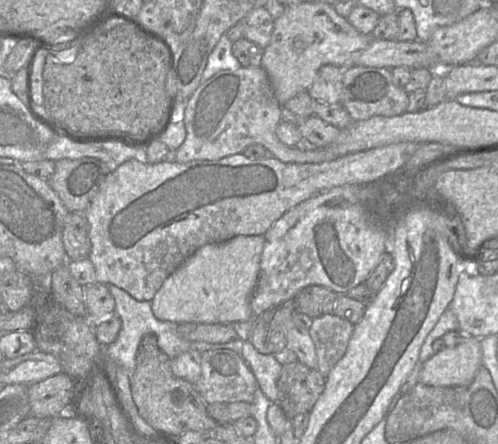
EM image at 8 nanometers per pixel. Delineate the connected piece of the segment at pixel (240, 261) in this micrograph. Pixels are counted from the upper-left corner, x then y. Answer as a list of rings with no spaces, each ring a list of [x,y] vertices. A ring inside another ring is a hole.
[[[239,235],[225,242],[202,246],[165,279],[150,301],[153,314],[159,320],[175,323],[234,324],[251,320],[250,300],[259,278],[264,243],[263,235]]]

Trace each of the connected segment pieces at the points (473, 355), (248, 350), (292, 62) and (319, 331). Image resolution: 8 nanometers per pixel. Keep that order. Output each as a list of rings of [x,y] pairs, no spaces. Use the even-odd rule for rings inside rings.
[[[464,335],[463,341],[454,348],[445,348],[434,353],[426,362],[419,373],[418,382],[436,387],[454,387],[470,384],[478,369],[482,366],[482,351],[478,338]]]
[[[249,339],[242,345],[241,356],[254,373],[258,386],[273,403],[278,401],[277,381],[282,371],[281,365],[273,354],[260,353]]]
[[[302,2],[286,6],[284,13],[275,19],[270,43],[264,48],[262,66],[282,106],[298,93],[308,91],[321,67],[328,64],[340,68],[354,65],[371,43],[372,35],[358,32],[332,5]]]
[[[334,313],[310,320],[309,333],[317,354],[317,368],[326,377],[346,352],[354,325]]]

